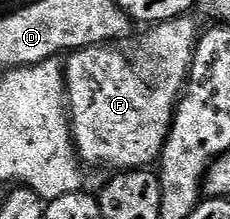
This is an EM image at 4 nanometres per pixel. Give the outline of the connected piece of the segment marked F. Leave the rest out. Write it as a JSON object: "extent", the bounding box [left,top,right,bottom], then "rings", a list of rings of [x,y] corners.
{"extent":[64,17,198,172],"rings":[[[181,17],[170,23],[158,23],[140,47],[156,59],[156,79],[148,80],[134,64],[128,60],[126,52],[120,45],[97,45],[79,48],[67,56],[64,67],[64,85],[66,102],[70,108],[72,138],[74,146],[83,162],[97,163],[100,167],[113,167],[113,172],[138,171],[148,169],[159,160],[166,137],[172,128],[172,121],[182,92],[190,79],[192,58],[198,42],[197,20],[192,17]]]}

